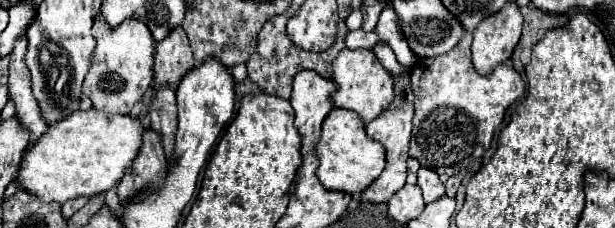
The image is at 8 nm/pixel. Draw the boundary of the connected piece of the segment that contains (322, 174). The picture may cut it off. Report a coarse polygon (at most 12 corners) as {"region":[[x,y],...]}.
{"region":[[332,109],[316,175],[330,191],[362,193],[386,167],[362,119]]}

